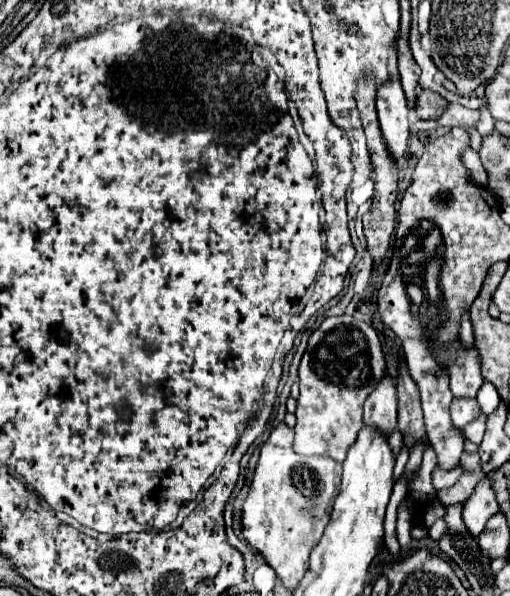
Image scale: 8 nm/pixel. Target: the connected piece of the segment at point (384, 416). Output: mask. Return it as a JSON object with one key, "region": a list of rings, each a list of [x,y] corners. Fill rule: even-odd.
{"region":[[[388,371],[364,401],[364,423],[380,427],[384,433],[396,427],[396,387]]]}

